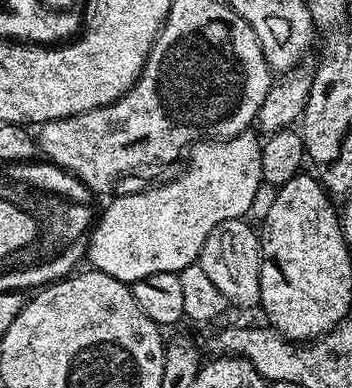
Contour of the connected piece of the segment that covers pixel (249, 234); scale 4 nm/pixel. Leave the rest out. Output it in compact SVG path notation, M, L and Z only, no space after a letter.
M244 219L222 221L214 229L210 229L210 237L206 237L206 245L202 245L202 253L198 260L200 268L209 275L210 281L233 304L240 307L256 307L260 302L260 236L257 228L251 227Z

